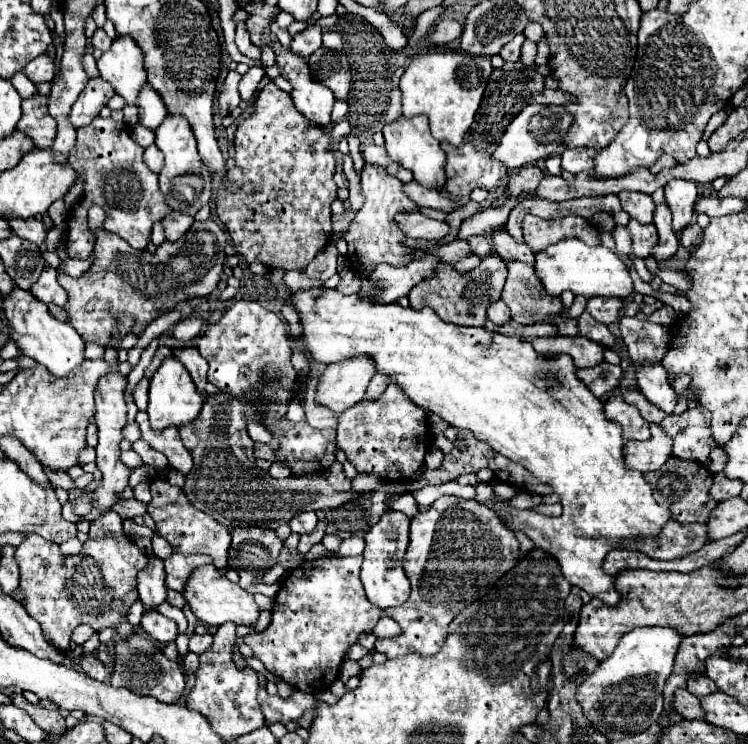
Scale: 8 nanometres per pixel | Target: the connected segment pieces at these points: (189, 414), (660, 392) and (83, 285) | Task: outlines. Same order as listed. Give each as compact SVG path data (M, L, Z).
M166 358L160 368L154 372L152 380L150 380L150 402L148 402L148 416L150 416L150 424L154 430L164 430L166 426L174 424L174 426L182 426L188 424L196 418L196 414L200 414L204 396L196 390L188 370L174 358Z
M644 362L636 370L636 378L638 378L640 392L654 406L662 408L666 414L672 414L672 410L676 406L676 392L668 386L668 380L666 380L666 374L664 374L664 366L660 366L660 362L656 362L656 364Z
M214 220L194 222L184 238L164 242L154 254L132 250L124 240L110 240L114 236L108 232L98 232L96 236L98 240L90 256L92 266L80 278L70 278L64 272L57 276L60 286L68 292L68 304L64 306L68 324L76 328L86 342L106 346L112 338L118 314L134 316L136 322L132 332L142 334L142 330L160 314L160 308L176 306L178 302L196 296L208 296L220 282L228 238Z

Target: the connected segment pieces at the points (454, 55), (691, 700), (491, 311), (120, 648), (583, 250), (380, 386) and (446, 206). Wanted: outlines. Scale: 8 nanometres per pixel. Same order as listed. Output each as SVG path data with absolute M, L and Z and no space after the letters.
M428 52L410 62L400 80L402 92L402 116L412 118L424 114L430 118L430 130L436 140L446 140L452 146L460 146L468 128L474 122L474 114L484 96L492 64L486 58L474 58L462 52Z
M676 690L674 700L672 700L672 706L674 706L674 710L676 710L682 718L686 718L686 720L692 720L692 718L702 720L702 716L704 716L698 698L692 696L688 690Z
M498 300L498 302L494 302L492 306L488 306L486 316L488 316L488 320L492 320L494 324L504 324L504 322L510 320L510 310L508 310L508 306L504 306L502 300Z
M132 634L132 638L118 638L114 646L114 672L110 676L110 686L128 688L134 694L154 696L160 702L176 702L184 690L184 676L174 660L168 660L162 648L142 634Z
M570 238L570 240L560 240L548 250L536 252L534 254L534 270L536 276L540 278L546 294L550 296L560 296L564 290L574 292L576 296L582 294L586 298L592 296L616 296L616 298L626 298L632 290L632 278L630 272L626 270L624 262L606 246L586 246L582 240Z
M376 374L370 380L370 384L368 384L368 390L366 390L366 398L364 400L376 400L376 398L380 398L380 394L386 390L386 386L388 386L386 376L384 374Z
M416 180L404 184L404 194L408 194L408 198L412 198L412 202L416 202L418 208L428 206L428 208L444 210L444 212L454 212L456 208L460 208L460 202L458 200L448 200L446 194L442 194L438 190L424 188Z

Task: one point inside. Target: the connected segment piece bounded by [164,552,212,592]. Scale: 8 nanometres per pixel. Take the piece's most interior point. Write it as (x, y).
(179, 566)

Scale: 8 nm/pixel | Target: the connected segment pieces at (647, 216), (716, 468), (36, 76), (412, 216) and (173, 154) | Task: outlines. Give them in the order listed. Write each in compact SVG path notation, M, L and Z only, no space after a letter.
M620 192L618 194L620 202L622 202L622 210L628 212L634 220L642 222L642 224L650 224L652 222L652 216L654 216L654 202L648 194L644 192Z
M716 446L716 448L710 452L708 462L704 462L704 464L706 464L708 470L712 470L714 474L716 474L716 472L722 472L722 468L724 468L724 450L722 450L720 446Z
M42 54L40 58L34 58L24 70L22 70L32 82L52 82L54 72L56 72L56 62L54 56Z
M408 212L408 214L398 214L396 224L400 230L410 236L410 238L420 238L420 240L442 240L448 232L450 226L446 222L438 222L432 218L426 218L420 212Z
M168 114L164 118L164 122L156 128L156 146L166 156L166 164L164 164L162 172L158 174L160 176L160 188L166 196L166 202L170 204L172 210L194 216L210 200L212 174L208 174L208 166L204 166L204 160L200 158L200 154L196 150L196 136L192 134L188 120L174 116L174 114Z

